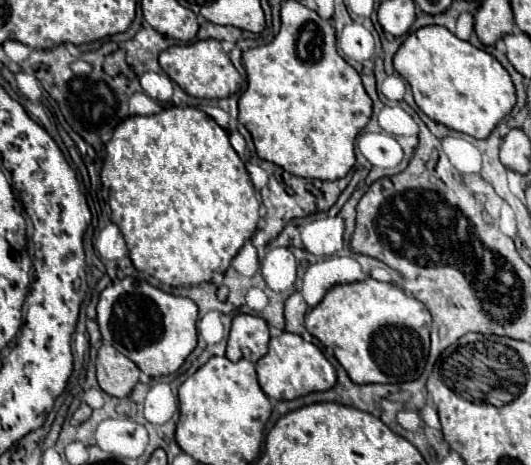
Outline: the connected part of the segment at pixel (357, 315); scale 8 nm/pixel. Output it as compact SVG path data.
M367 277L359 283L337 285L305 315L307 331L333 349L337 361L357 385L415 381L429 357L431 315L427 307L393 283Z

